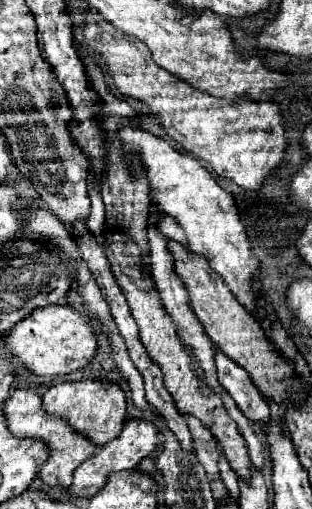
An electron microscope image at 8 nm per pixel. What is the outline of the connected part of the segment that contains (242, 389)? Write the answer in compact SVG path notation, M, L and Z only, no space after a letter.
M216 349L216 369L218 369L218 381L222 383L222 387L226 387L226 391L242 409L242 413L248 419L262 423L262 419L266 419L270 411L266 407L266 401L262 399L262 393L252 383L250 375L230 357L226 357L220 349Z

